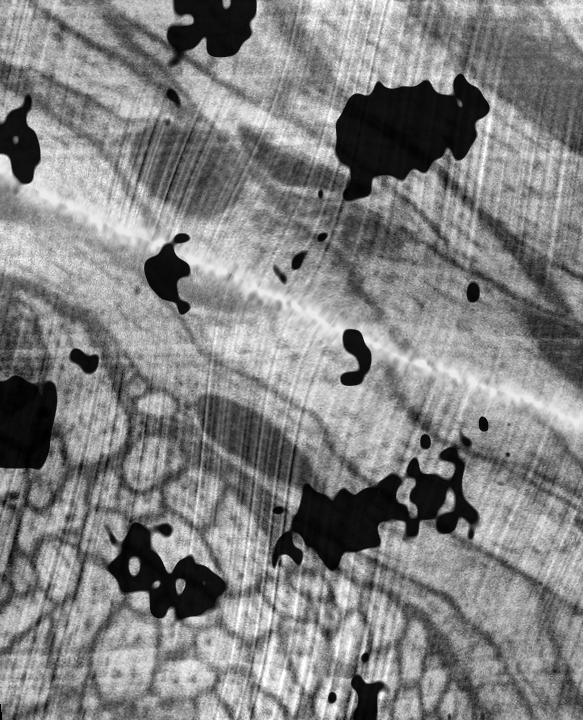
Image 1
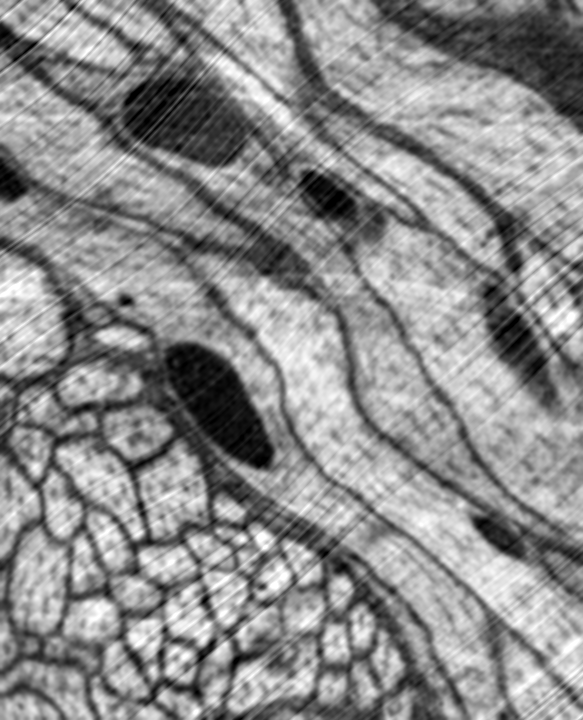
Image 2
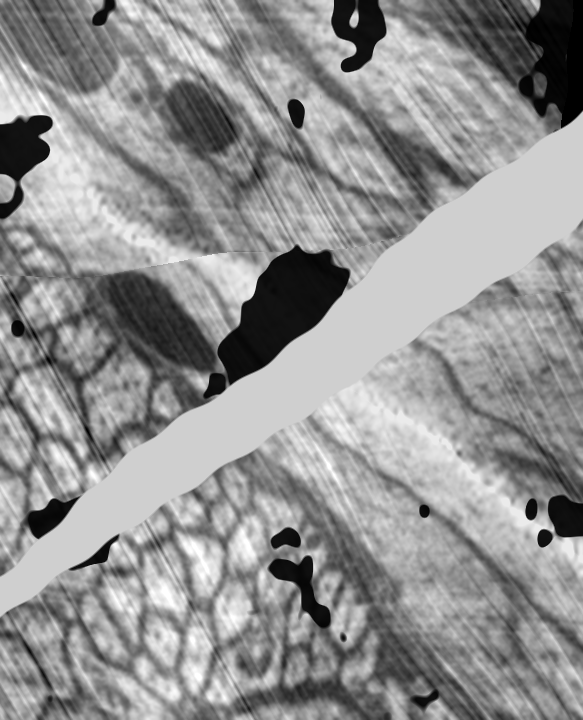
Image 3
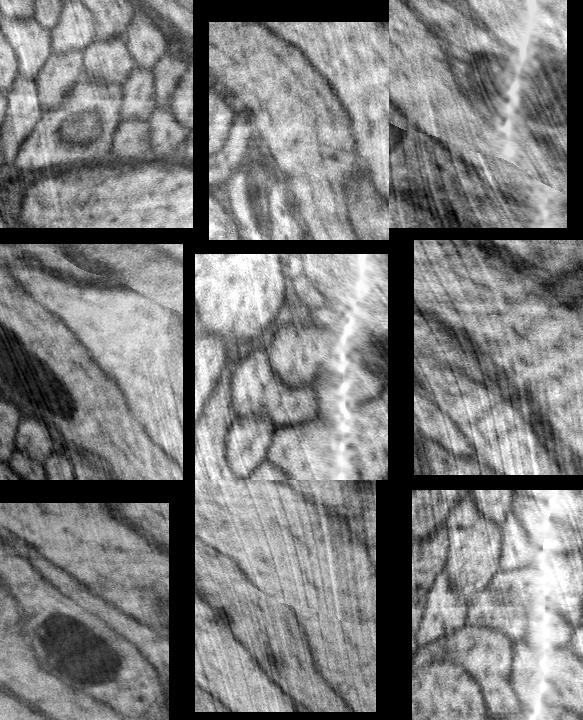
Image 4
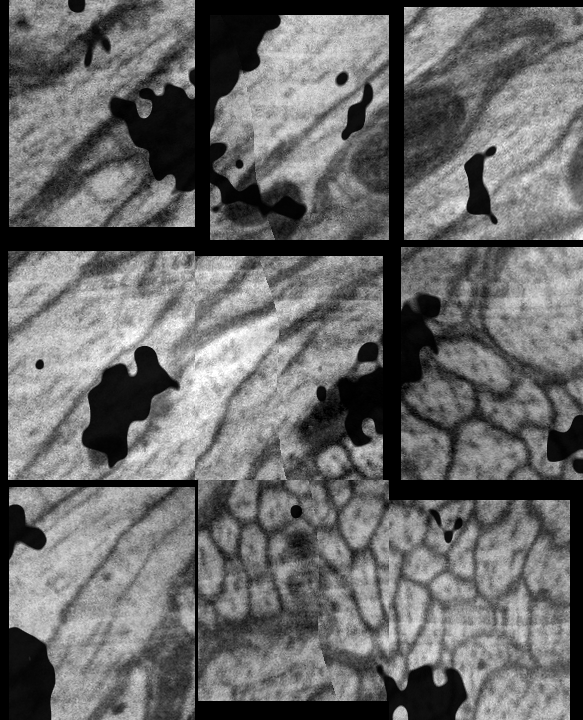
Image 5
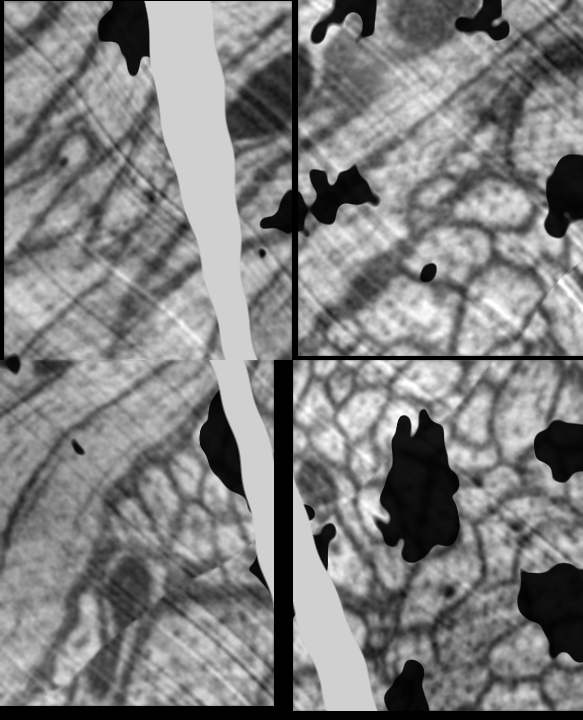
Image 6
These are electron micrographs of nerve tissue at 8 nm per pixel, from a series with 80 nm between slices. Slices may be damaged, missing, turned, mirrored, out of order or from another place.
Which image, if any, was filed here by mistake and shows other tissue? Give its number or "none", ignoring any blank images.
none

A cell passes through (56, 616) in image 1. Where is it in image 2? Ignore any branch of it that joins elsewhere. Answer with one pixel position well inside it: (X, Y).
(15, 502)

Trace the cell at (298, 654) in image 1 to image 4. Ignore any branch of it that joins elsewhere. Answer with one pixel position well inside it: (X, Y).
(33, 43)

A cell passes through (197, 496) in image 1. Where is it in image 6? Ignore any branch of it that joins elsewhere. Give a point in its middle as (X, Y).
(452, 253)

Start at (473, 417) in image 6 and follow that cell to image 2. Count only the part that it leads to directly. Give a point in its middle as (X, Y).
(89, 577)

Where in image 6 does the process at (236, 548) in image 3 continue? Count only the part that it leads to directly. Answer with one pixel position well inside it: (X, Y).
(314, 408)

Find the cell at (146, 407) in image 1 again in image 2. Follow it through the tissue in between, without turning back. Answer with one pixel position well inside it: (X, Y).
(122, 337)

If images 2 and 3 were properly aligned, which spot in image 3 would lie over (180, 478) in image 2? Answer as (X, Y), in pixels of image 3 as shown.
(121, 391)

